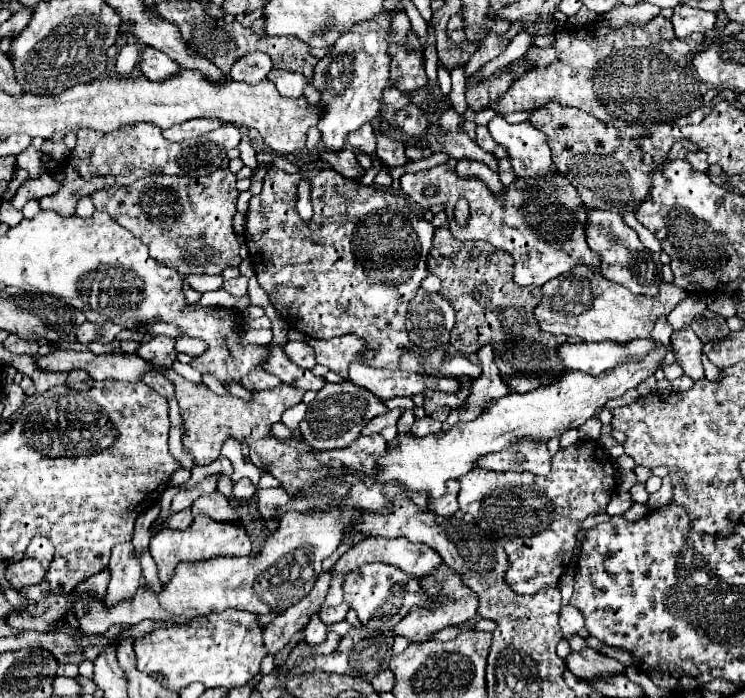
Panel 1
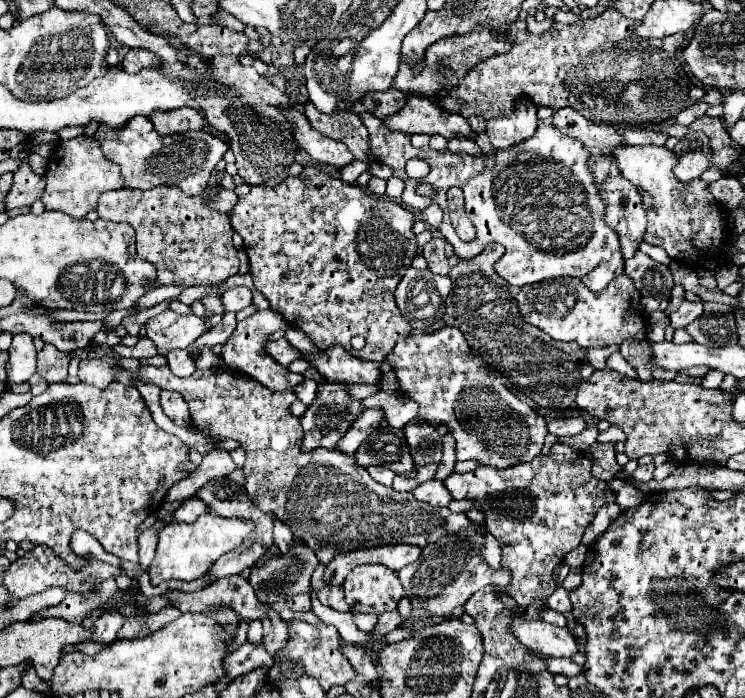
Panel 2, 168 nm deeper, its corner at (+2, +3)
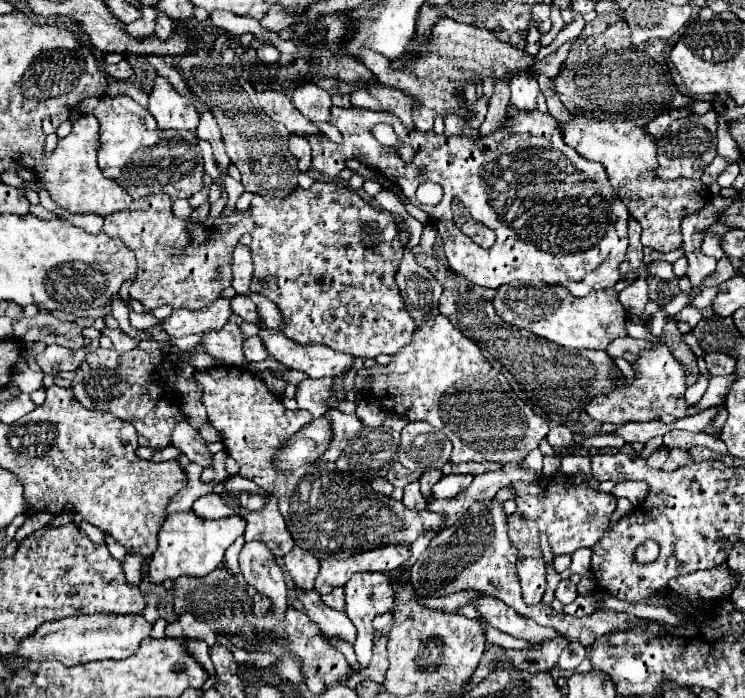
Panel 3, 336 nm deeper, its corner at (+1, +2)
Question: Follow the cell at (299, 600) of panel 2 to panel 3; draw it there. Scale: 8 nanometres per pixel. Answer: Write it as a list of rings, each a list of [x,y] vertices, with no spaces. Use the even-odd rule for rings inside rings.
[[[294,547],[290,551],[290,555],[284,557],[284,565],[290,571],[290,575],[298,587],[302,587],[302,589],[314,587],[314,579],[318,575],[318,565],[320,565],[320,561],[314,555],[306,553],[300,547]]]

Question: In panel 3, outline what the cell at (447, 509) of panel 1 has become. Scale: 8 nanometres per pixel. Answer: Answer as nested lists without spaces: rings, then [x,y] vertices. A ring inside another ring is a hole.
[[[418,481],[410,483],[404,487],[404,499],[402,503],[406,505],[406,509],[426,509],[426,499],[420,493],[420,485]]]

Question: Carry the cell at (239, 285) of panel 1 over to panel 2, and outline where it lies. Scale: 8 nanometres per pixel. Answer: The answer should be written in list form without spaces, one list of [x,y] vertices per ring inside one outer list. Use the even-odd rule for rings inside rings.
[[[233,286],[223,292],[223,304],[227,312],[239,312],[251,304],[251,290],[245,286]]]

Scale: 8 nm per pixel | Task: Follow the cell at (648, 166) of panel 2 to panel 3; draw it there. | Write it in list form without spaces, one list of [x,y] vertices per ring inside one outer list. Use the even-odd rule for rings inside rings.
[[[578,111],[572,121],[558,123],[562,139],[566,145],[576,149],[580,157],[588,161],[598,161],[604,165],[610,183],[618,197],[626,203],[630,217],[634,217],[642,227],[642,245],[654,251],[674,251],[682,247],[680,223],[688,213],[698,211],[706,199],[708,191],[698,179],[674,179],[658,181],[652,175],[652,165],[656,161],[656,143],[630,119],[594,119],[592,115]]]

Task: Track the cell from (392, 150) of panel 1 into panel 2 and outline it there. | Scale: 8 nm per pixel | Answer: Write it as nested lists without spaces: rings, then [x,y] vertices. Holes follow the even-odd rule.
[[[363,112],[361,120],[369,130],[371,156],[381,164],[389,164],[393,168],[393,174],[407,184],[403,190],[403,196],[401,196],[403,204],[413,208],[413,210],[421,210],[421,208],[427,208],[429,204],[435,202],[443,208],[447,220],[443,220],[439,232],[445,240],[451,242],[457,256],[473,258],[491,242],[503,244],[505,254],[495,264],[495,270],[499,276],[503,276],[513,286],[535,284],[535,282],[561,278],[561,276],[575,276],[587,288],[603,290],[611,280],[615,280],[619,274],[623,274],[623,256],[621,256],[619,240],[617,240],[617,234],[603,222],[603,200],[597,196],[597,188],[595,188],[595,182],[593,182],[589,166],[587,166],[587,152],[585,152],[585,148],[581,148],[581,144],[577,144],[577,140],[573,140],[569,136],[561,136],[551,126],[551,120],[539,120],[537,134],[533,138],[525,140],[525,144],[519,144],[513,150],[509,148],[509,152],[497,152],[495,156],[483,156],[483,158],[475,158],[469,154],[453,154],[449,150],[437,152],[437,150],[431,150],[429,146],[427,148],[413,148],[409,142],[409,134],[389,130],[375,114]],[[411,158],[419,158],[419,160],[425,160],[429,164],[431,172],[425,176],[425,182],[437,186],[437,190],[439,190],[433,200],[423,198],[415,192],[415,186],[421,180],[411,180],[405,176],[405,170],[403,170],[405,162],[403,160],[411,160]],[[451,186],[459,186],[465,194],[467,216],[477,230],[477,238],[471,242],[463,242],[461,238],[457,238],[457,234],[449,222],[445,194]]]

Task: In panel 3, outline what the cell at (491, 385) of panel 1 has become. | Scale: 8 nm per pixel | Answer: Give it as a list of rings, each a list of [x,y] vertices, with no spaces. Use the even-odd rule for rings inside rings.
[[[428,471],[428,473],[424,473],[424,475],[420,477],[420,489],[422,489],[422,493],[424,493],[426,497],[430,497],[432,485],[434,485],[440,477],[442,477],[442,471]]]

